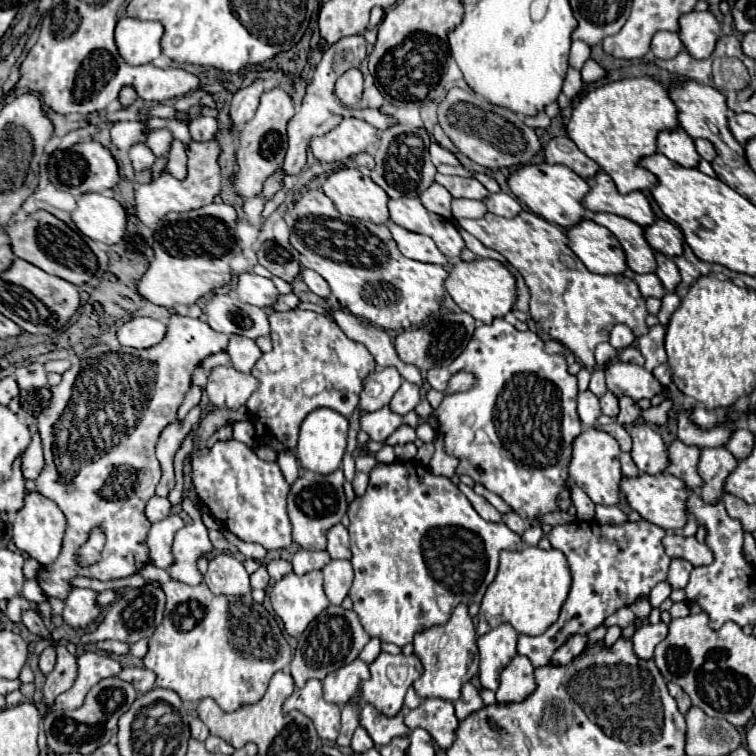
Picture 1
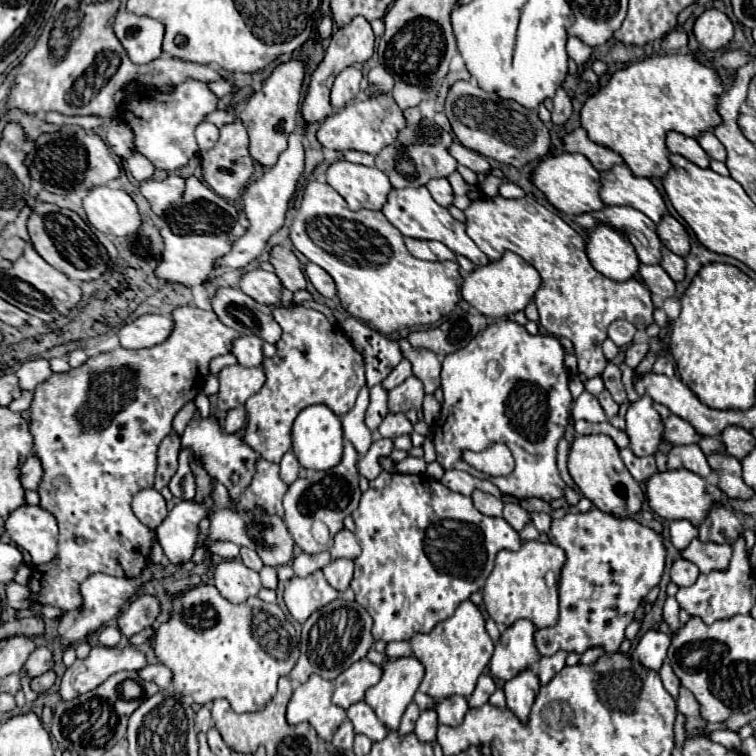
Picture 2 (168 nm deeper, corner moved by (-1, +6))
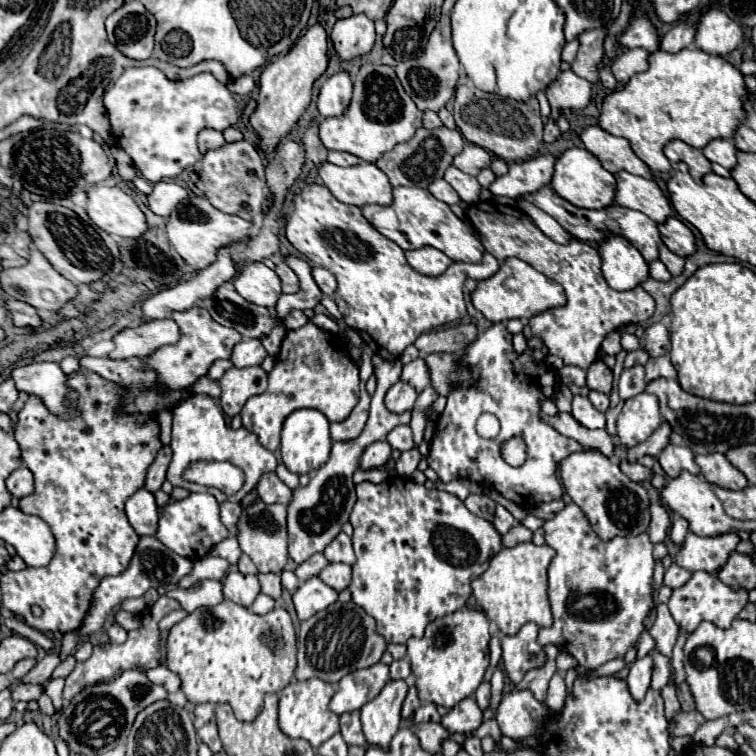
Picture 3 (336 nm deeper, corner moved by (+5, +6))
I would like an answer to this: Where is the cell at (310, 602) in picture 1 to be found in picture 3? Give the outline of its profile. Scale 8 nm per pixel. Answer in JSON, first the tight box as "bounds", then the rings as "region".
{"bounds":[292,576,338,620],"region":[[[312,576],[306,582],[302,582],[298,590],[292,594],[292,602],[300,620],[308,620],[310,616],[328,608],[336,600],[338,600],[338,592],[326,586],[318,576]]]}

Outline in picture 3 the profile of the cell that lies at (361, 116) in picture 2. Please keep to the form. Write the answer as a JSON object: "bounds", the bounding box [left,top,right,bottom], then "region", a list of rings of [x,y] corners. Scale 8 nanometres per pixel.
{"bounds":[320,64,422,162],"region":[[[364,64],[354,80],[350,108],[342,116],[324,118],[320,122],[320,140],[328,150],[350,152],[366,162],[376,162],[396,144],[410,140],[418,126],[422,126],[422,112],[400,86],[394,68],[382,64]]]}

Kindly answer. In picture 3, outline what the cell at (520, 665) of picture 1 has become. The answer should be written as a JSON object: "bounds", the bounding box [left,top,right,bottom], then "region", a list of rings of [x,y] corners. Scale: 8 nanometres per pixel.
{"bounds":[496,692,546,740],"region":[[[510,692],[502,696],[496,722],[504,736],[512,740],[536,738],[544,728],[546,706],[532,692]]]}

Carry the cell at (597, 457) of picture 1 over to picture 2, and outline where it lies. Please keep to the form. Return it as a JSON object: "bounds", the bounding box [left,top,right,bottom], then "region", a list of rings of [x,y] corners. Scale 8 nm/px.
{"bounds":[568,434,646,518],"region":[[[594,434],[576,438],[568,454],[568,472],[576,482],[580,494],[588,498],[598,510],[612,514],[616,518],[632,518],[642,510],[642,504],[646,500],[644,490],[626,470],[622,458],[618,456],[618,448],[614,440],[610,440],[610,436]]]}

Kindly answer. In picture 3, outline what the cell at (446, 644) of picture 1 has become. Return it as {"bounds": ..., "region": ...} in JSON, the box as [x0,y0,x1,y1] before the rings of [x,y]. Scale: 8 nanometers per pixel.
{"bounds":[408,608,488,708],"region":[[[460,608],[426,626],[422,638],[408,640],[408,660],[412,664],[414,686],[422,702],[432,702],[444,708],[456,706],[460,700],[472,696],[488,668],[488,618],[480,610]]]}

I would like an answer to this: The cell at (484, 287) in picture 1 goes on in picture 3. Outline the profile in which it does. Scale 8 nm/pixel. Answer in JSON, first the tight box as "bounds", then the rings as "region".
{"bounds":[472,258,566,322],"region":[[[508,258],[500,264],[500,268],[494,276],[490,276],[488,280],[478,282],[476,290],[472,292],[472,304],[490,322],[502,322],[502,320],[510,320],[510,318],[528,320],[534,314],[540,314],[548,308],[566,304],[566,294],[564,294],[564,288],[558,282],[554,282],[554,280],[546,278],[544,274],[536,272],[524,260]]]}

